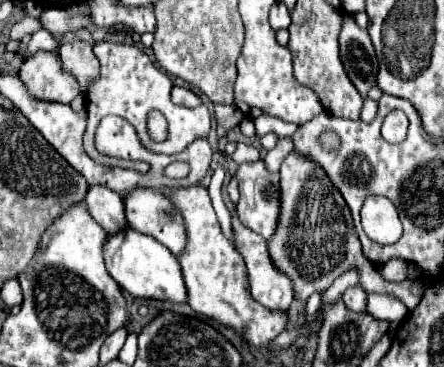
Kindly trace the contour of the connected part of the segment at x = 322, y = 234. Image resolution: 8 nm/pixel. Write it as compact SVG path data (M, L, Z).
M290 152L280 168L280 198L280 218L274 238L268 240L268 246L274 266L278 266L282 274L290 274L296 300L306 302L314 292L328 290L338 276L356 268L360 274L360 286L366 292L392 294L404 302L408 310L418 306L424 292L420 280L404 280L400 284L386 282L374 264L364 258L350 208L320 166Z

